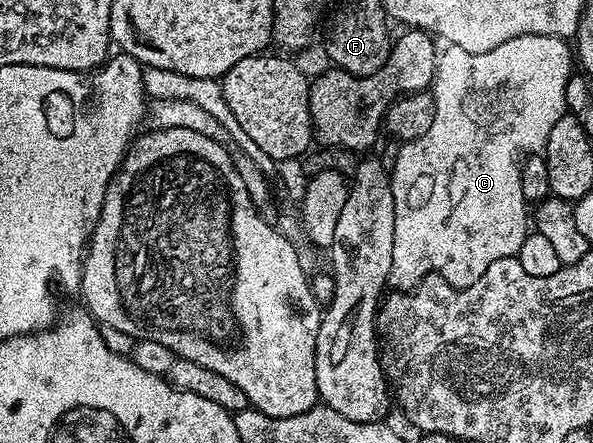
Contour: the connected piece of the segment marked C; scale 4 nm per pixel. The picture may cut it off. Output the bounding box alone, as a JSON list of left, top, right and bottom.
[388,34,574,291]

